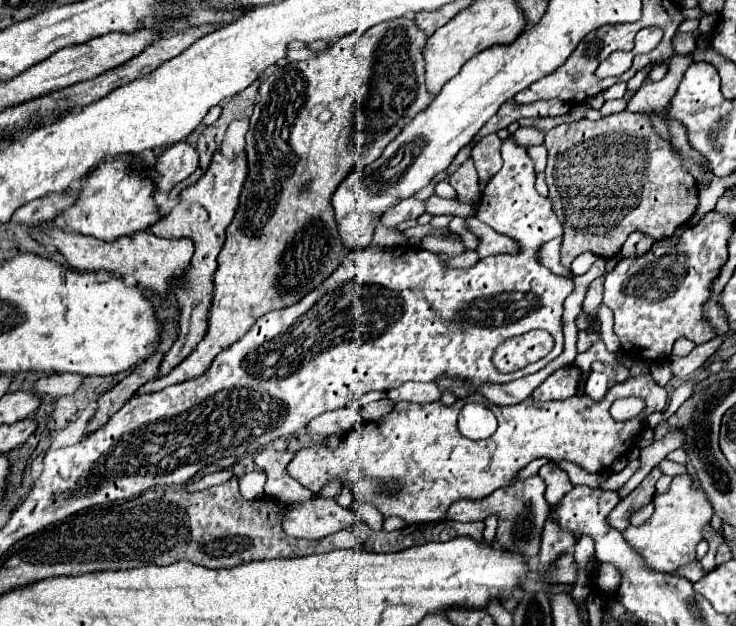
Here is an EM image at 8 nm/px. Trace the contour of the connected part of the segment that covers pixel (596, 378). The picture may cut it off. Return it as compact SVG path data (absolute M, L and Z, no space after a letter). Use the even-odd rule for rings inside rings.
M592 373L586 381L586 395L594 401L600 401L608 393L608 379L604 373Z

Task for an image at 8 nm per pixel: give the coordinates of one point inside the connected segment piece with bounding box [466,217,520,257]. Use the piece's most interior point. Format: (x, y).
(491, 242)

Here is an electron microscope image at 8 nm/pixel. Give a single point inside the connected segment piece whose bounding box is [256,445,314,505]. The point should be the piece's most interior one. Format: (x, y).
(279, 486)

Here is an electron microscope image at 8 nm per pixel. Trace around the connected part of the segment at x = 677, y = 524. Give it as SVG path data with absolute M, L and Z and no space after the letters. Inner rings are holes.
M678 475L672 479L664 495L654 495L654 507L656 509L646 523L626 527L622 537L632 545L632 549L636 549L636 553L640 553L652 571L672 573L696 557L696 543L702 539L704 525L708 525L712 519L712 505L708 503L704 491L694 487L688 475ZM650 551L654 551L654 555Z

